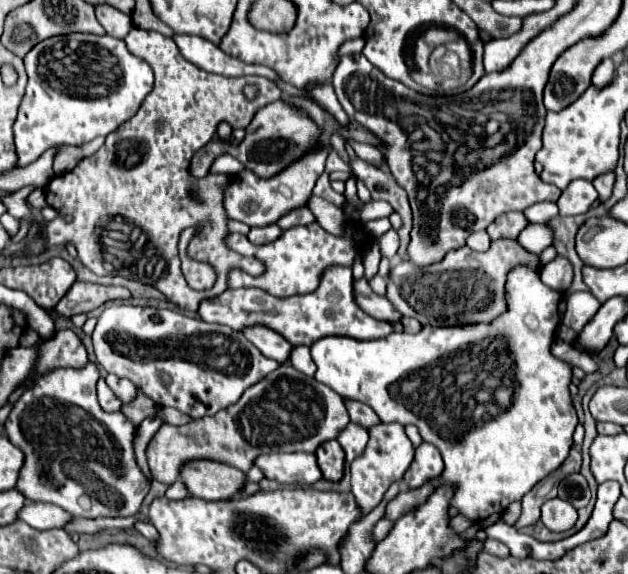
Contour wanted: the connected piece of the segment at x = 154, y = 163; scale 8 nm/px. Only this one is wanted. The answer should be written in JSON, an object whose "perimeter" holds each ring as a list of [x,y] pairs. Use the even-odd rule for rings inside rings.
{"perimeter":[[[133,28],[125,36],[125,44],[129,52],[143,58],[153,68],[155,86],[143,100],[137,114],[107,136],[101,150],[89,158],[83,158],[73,172],[55,176],[49,182],[45,200],[59,216],[51,222],[39,224],[37,236],[25,246],[21,258],[41,256],[49,246],[75,246],[79,260],[97,276],[119,274],[125,278],[135,278],[163,292],[167,300],[177,304],[181,310],[195,312],[203,298],[213,298],[227,288],[229,268],[241,268],[251,276],[261,276],[265,272],[265,264],[255,258],[243,258],[223,244],[223,238],[229,230],[225,226],[227,214],[223,210],[221,188],[229,184],[231,178],[225,174],[209,174],[207,178],[197,180],[189,174],[189,162],[193,154],[201,150],[201,146],[213,140],[219,122],[225,120],[233,128],[247,128],[259,108],[281,98],[281,90],[263,76],[225,78],[219,74],[209,74],[185,60],[175,42],[159,32]],[[247,84],[257,86],[257,96],[253,100],[247,100],[243,94]],[[191,190],[197,194],[197,198],[191,198]],[[65,216],[73,216],[73,220],[65,222]],[[113,216],[123,216],[127,222],[133,222],[141,228],[141,236],[145,236],[145,246],[141,250],[145,256],[137,256],[137,266],[131,264],[131,268],[119,270],[103,266],[99,236]],[[185,250],[199,262],[187,258]]]}

